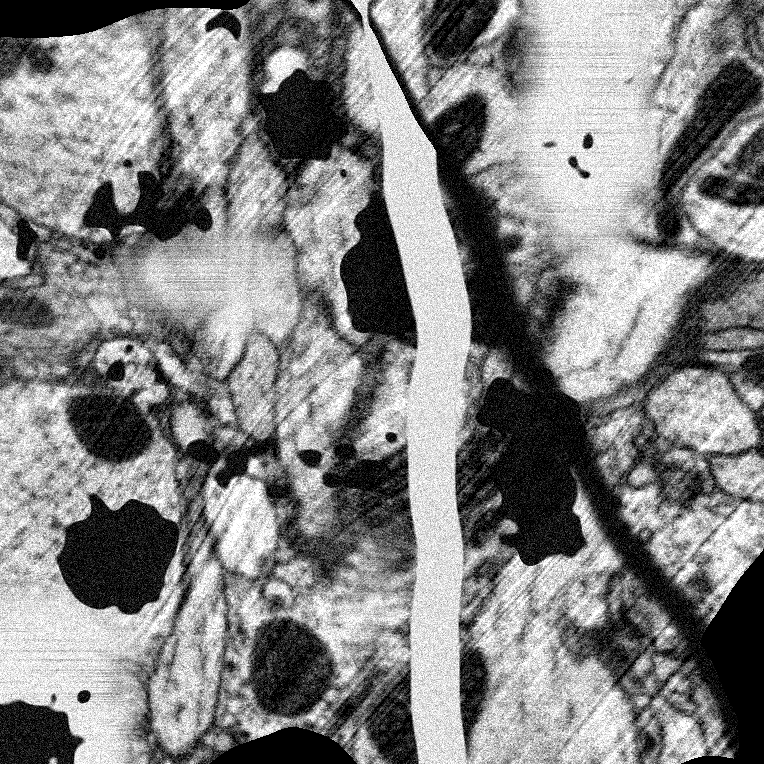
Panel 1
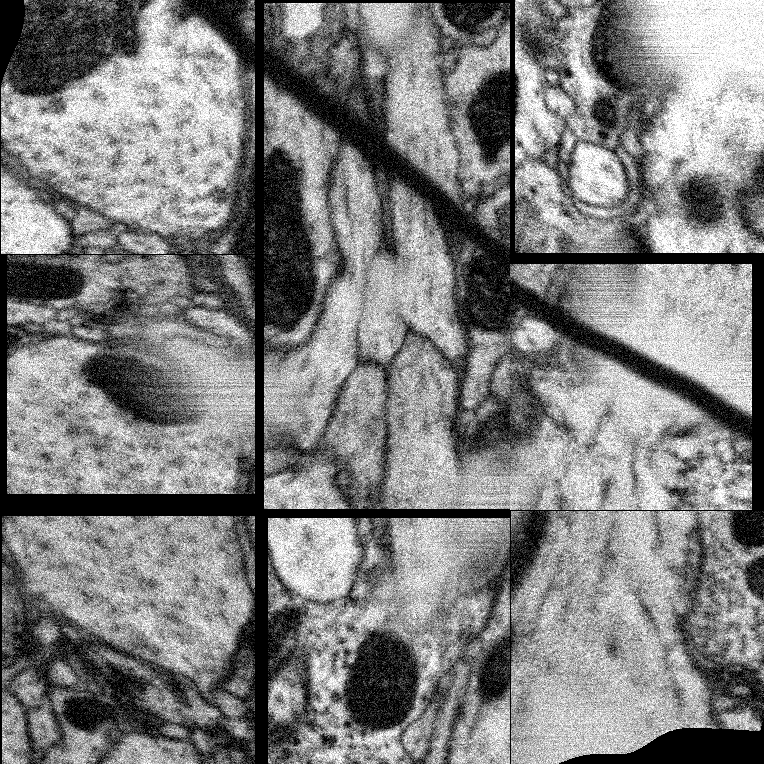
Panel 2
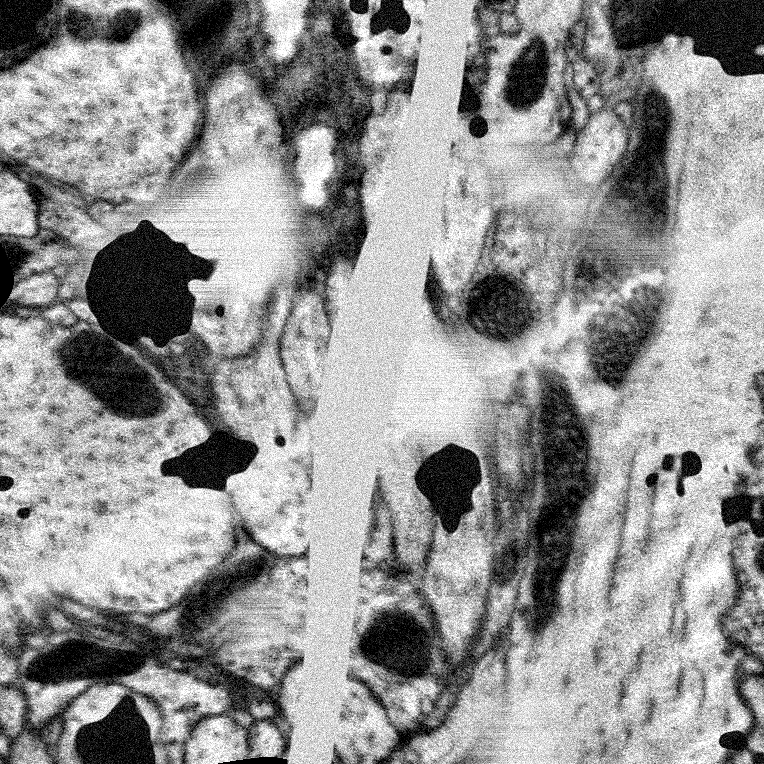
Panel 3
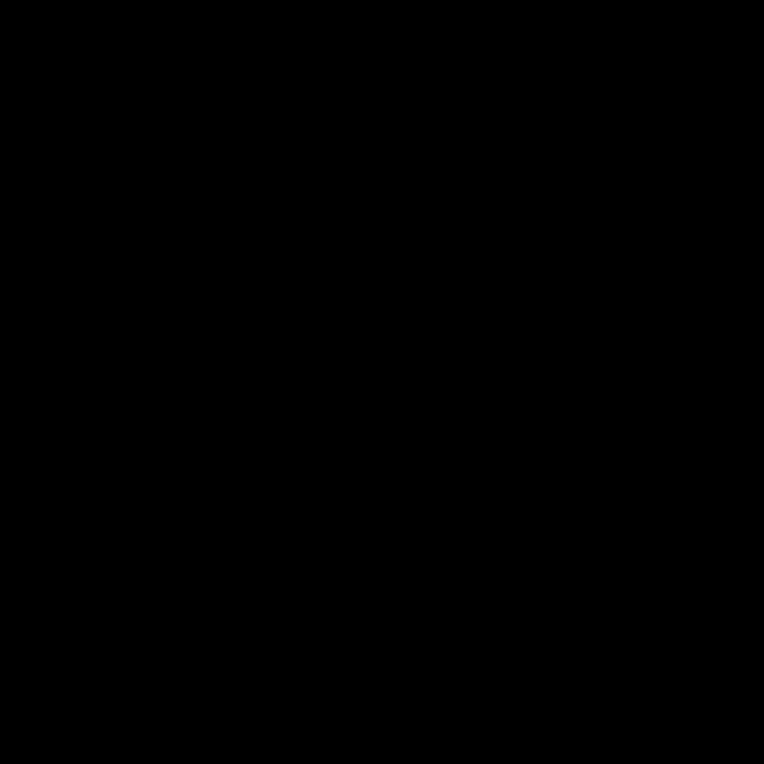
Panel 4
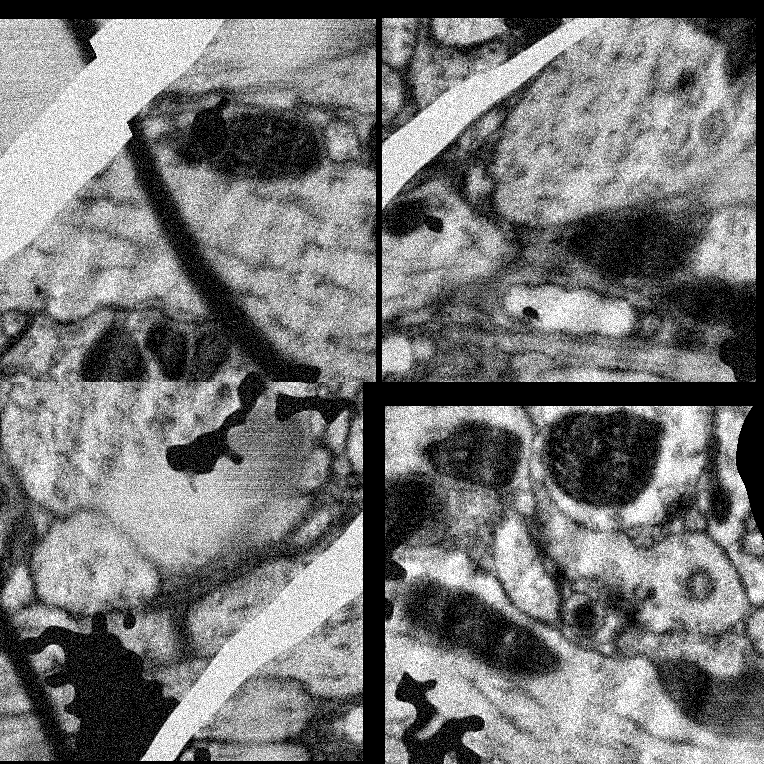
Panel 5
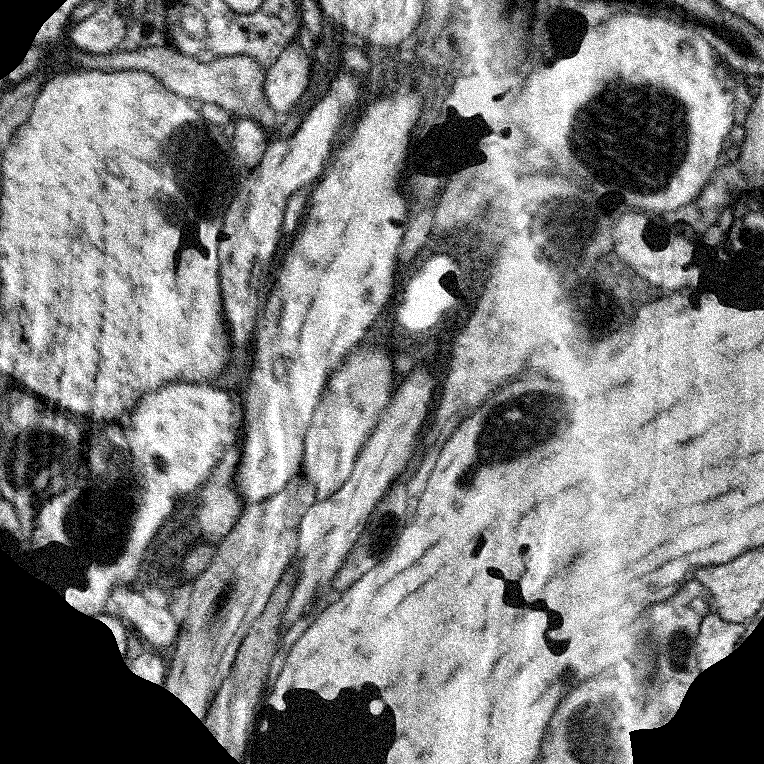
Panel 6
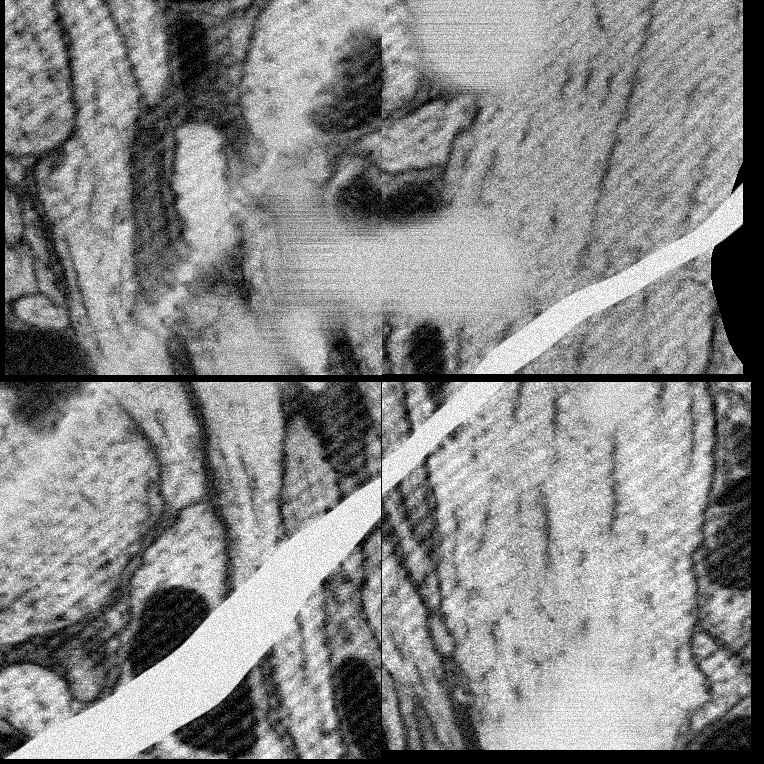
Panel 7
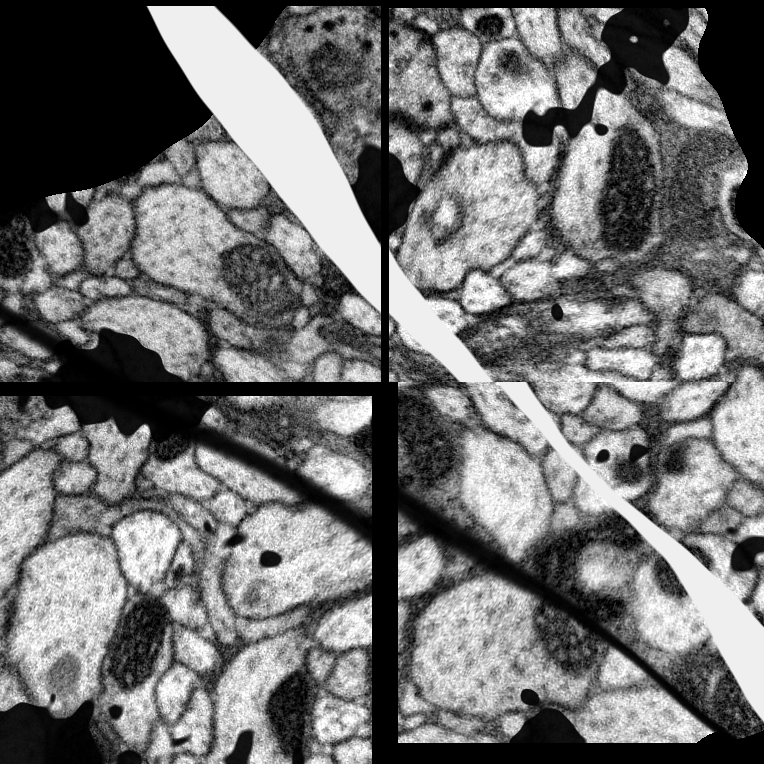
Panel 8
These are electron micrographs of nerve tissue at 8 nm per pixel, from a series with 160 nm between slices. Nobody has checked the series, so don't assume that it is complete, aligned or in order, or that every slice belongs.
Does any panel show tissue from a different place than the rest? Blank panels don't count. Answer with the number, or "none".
8

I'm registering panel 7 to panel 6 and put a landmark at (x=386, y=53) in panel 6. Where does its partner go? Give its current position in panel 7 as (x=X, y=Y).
(x=90, y=142)

